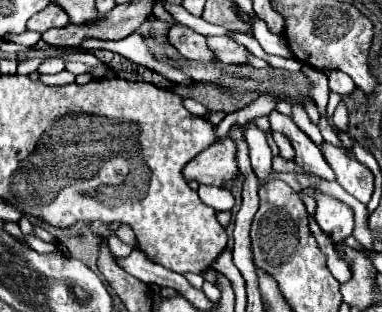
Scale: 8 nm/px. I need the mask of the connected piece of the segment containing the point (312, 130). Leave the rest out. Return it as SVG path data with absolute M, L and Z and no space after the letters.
M285 98L285 100L292 105L292 119L295 124L303 130L315 144L319 145L324 139L318 127L311 122L305 109L298 104L291 103L291 98Z

